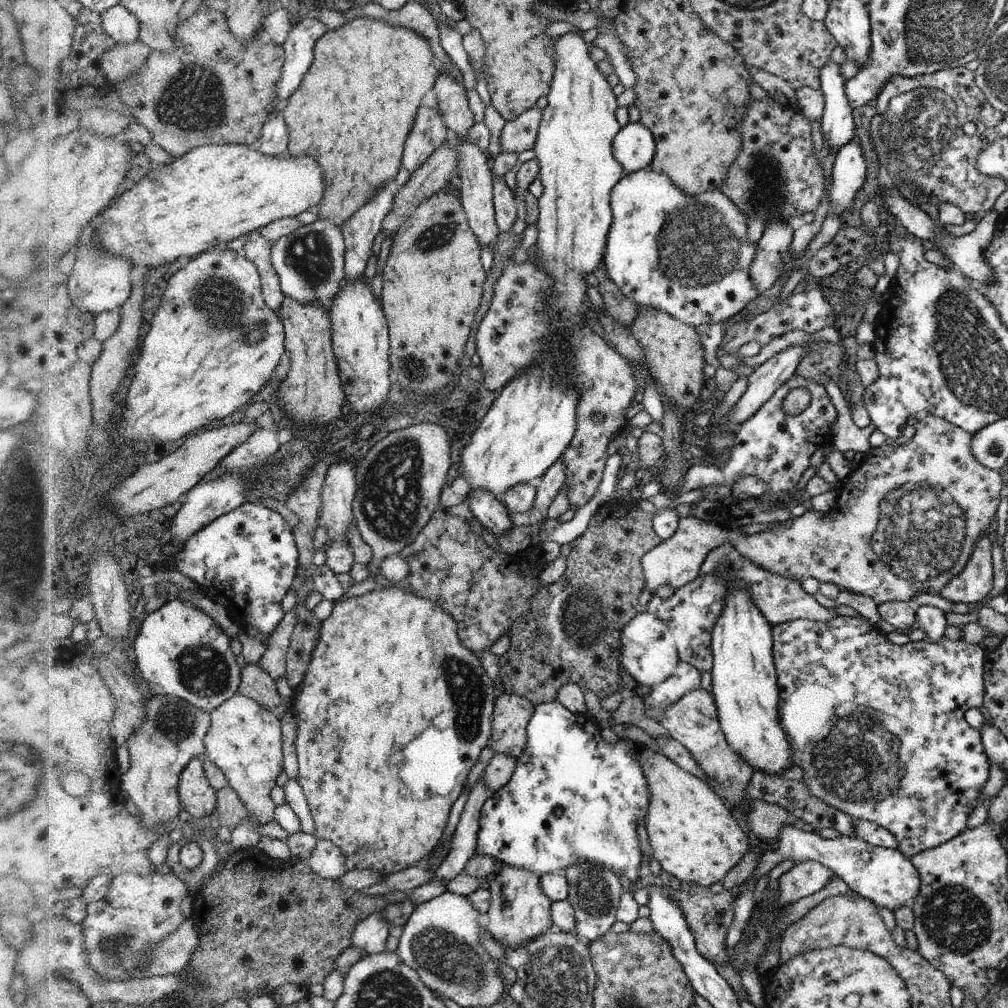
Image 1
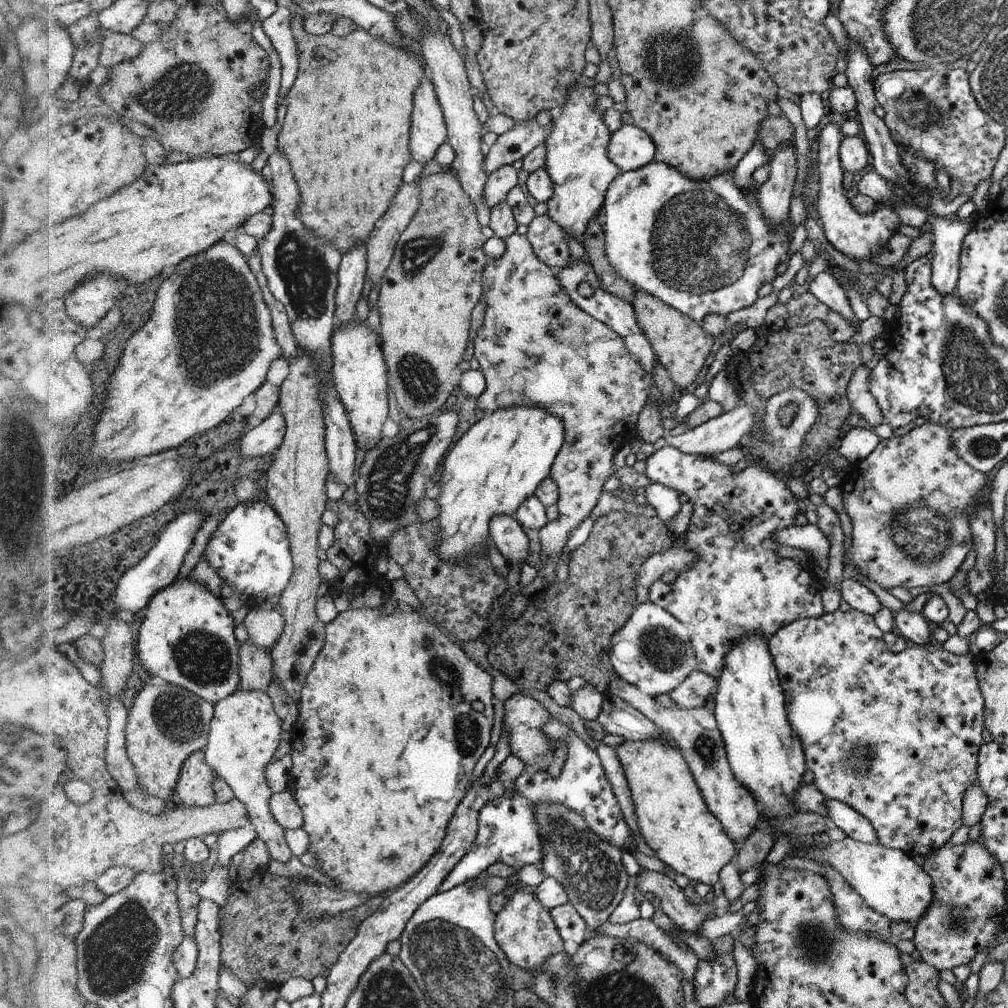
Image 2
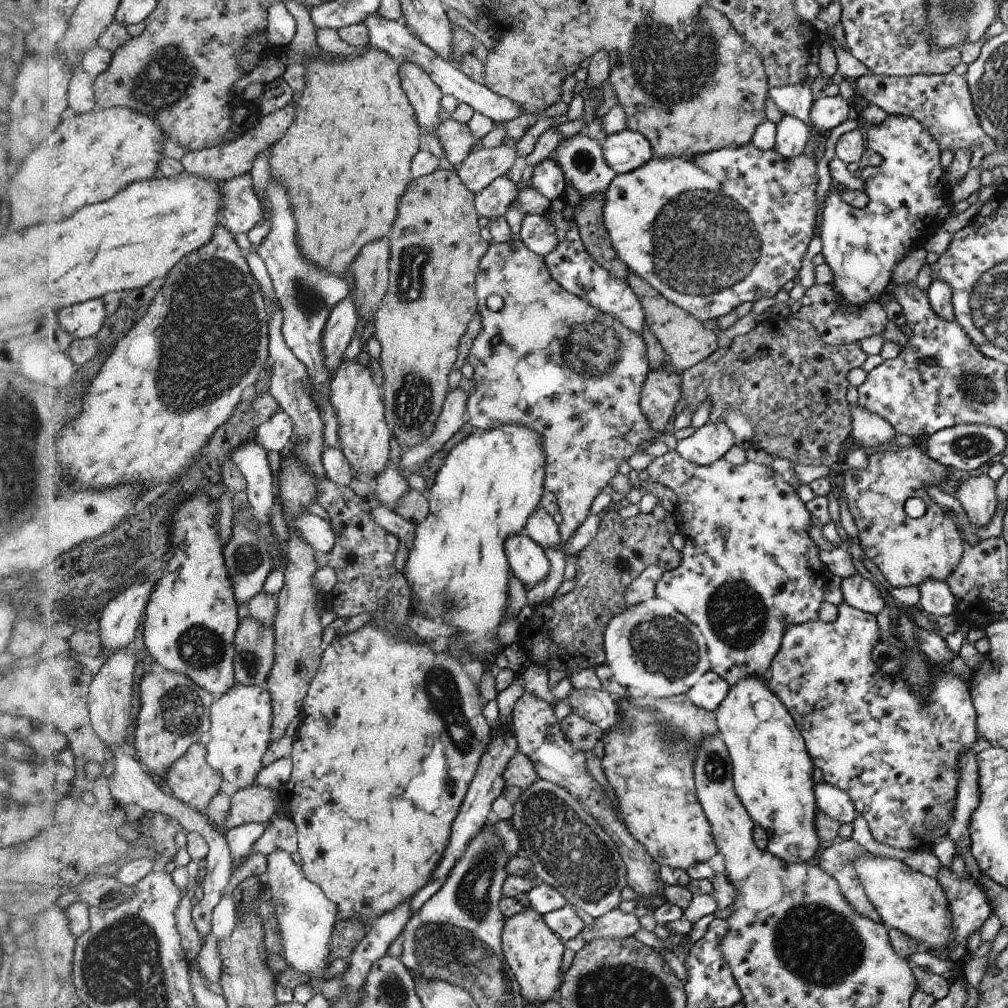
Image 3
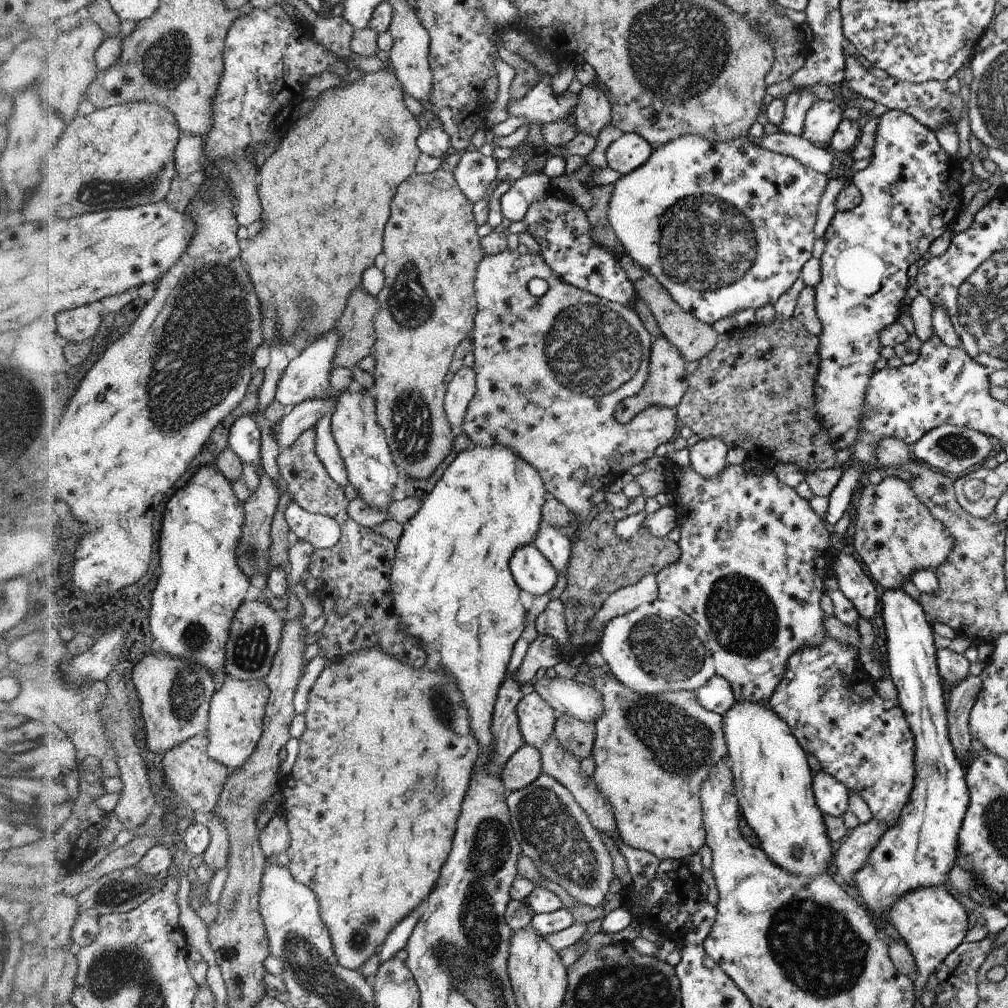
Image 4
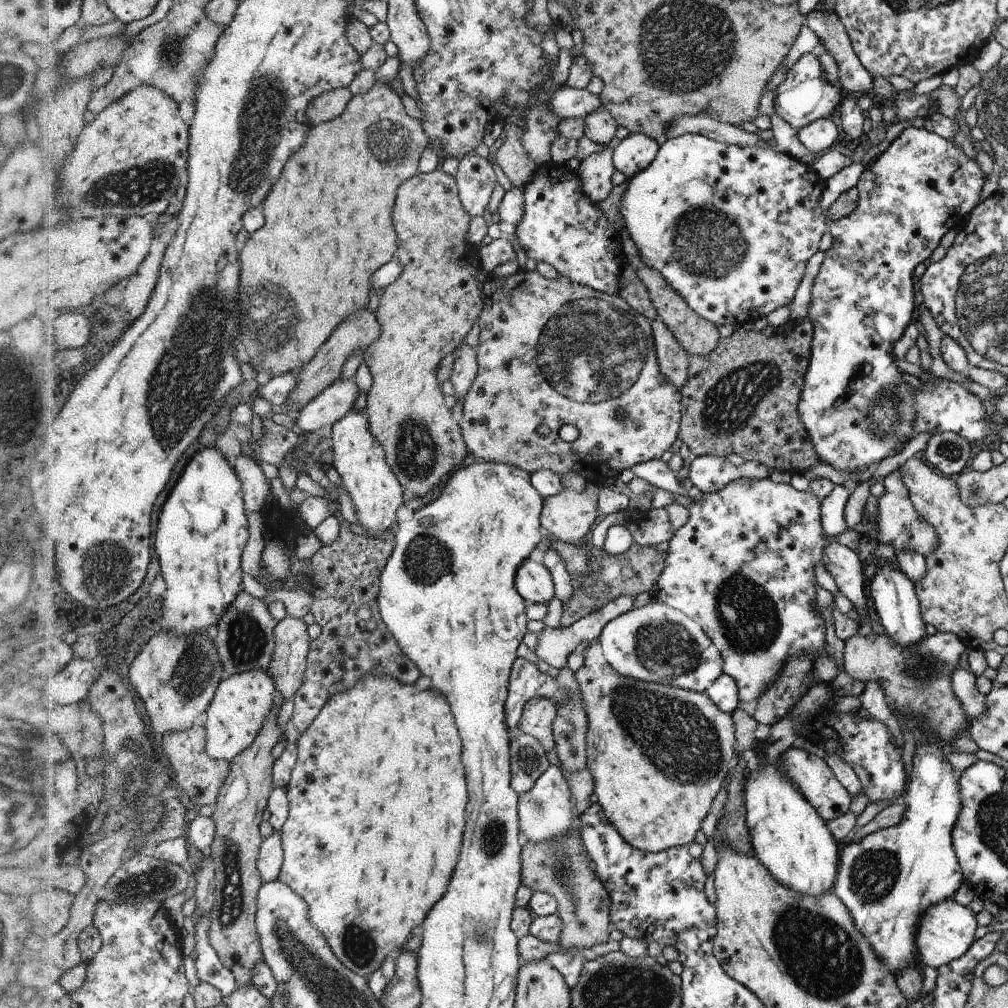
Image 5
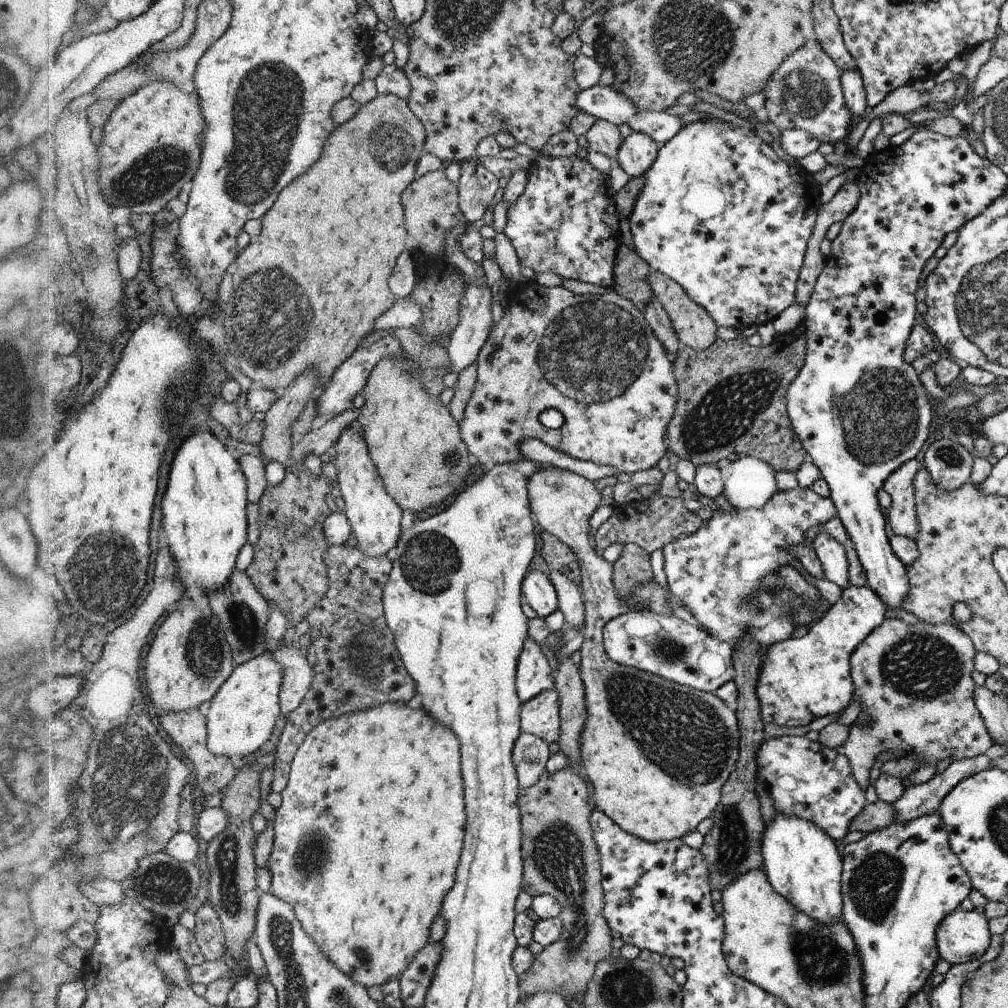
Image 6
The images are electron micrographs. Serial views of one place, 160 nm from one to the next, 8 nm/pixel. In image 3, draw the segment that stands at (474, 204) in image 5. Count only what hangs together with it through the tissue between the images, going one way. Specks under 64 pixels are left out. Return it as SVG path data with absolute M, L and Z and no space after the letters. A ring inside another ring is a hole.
M515 146L484 149L474 148L468 157L457 166L460 180L478 194L498 177L506 175L515 163L519 163Z

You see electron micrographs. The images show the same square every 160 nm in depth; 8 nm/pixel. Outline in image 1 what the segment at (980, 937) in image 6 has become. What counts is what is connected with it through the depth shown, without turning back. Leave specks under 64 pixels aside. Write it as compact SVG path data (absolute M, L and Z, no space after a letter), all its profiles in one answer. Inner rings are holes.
M794 824L784 826L778 834L778 840L778 850L762 852L760 866L753 873L754 882L786 860L792 860L797 864L812 860L830 868L854 893L888 910L894 911L904 904L910 905L920 891L919 872L910 858L904 856L899 849L892 850L892 848L870 845L856 836L838 836L834 840L826 840L814 830Z

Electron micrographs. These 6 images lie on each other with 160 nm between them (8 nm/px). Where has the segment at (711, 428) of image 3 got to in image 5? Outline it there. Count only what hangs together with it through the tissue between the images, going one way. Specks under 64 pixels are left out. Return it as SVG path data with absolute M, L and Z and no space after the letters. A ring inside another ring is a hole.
M704 455L696 457L690 465L688 476L696 493L717 493L726 488L730 482L738 479L768 479L769 468L755 462L744 463L740 467L732 465L725 457Z

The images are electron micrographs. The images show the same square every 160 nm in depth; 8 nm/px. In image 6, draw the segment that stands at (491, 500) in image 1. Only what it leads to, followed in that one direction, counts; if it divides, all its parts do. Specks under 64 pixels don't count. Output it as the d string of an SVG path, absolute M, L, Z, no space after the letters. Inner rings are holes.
M533 570L529 572L522 589L526 602L538 617L546 618L546 616L557 610L559 595L555 592L555 585L541 571Z

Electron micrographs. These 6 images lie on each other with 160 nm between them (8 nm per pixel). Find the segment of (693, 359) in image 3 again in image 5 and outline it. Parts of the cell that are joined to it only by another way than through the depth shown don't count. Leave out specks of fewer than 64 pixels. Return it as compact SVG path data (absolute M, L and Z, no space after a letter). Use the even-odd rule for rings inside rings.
M621 225L621 235L624 239L624 252L626 262L632 265L636 274L641 278L644 288L649 292L652 304L656 307L658 318L664 321L664 324L674 333L676 340L680 346L684 348L688 356L690 355L707 355L714 351L719 344L720 335L718 333L718 326L712 321L706 320L700 316L688 303L684 297L677 292L675 288L664 278L661 272L656 269L646 266L642 262L639 250L632 240L627 228Z

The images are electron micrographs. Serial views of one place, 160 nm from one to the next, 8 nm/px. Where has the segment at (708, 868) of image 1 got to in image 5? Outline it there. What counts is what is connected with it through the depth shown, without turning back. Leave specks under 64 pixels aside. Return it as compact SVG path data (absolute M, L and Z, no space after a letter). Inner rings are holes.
M599 640L592 641L582 656L582 668L575 672L575 677L587 714L587 769L593 776L597 802L623 839L641 851L657 853L670 847L688 846L701 830L712 800L729 775L734 758L732 714L724 714L706 692L639 681L617 673L604 658Z

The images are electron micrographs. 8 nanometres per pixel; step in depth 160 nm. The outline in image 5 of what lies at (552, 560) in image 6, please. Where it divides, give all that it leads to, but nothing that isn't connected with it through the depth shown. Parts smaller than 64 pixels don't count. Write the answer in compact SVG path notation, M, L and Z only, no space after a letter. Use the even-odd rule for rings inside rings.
M553 538L550 548L554 549L565 562L573 588L571 599L563 604L560 623L564 627L574 624L582 617L603 607L608 602L607 592L624 592L626 596L636 597L642 592L654 590L657 580L664 570L667 555L656 552L656 547L643 547L634 542L626 552L618 556L609 555L603 548L595 547L591 540L584 541L582 545L575 545ZM592 559L598 559L601 564L601 568L595 573L588 566Z

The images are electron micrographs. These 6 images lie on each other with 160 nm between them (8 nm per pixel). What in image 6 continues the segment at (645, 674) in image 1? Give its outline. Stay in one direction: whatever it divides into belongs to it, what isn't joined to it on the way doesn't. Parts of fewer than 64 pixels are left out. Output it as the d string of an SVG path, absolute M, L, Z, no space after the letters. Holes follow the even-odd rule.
M628 610L604 625L603 643L611 659L618 664L644 669L700 691L714 693L736 676L730 644L674 615Z

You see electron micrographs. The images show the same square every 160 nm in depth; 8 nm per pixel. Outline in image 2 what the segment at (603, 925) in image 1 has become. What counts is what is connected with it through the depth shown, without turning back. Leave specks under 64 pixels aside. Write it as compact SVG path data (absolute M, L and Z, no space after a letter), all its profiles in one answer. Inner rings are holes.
M540 801L533 808L535 823L539 825L539 835L543 845L543 859L540 869L545 877L552 877L559 881L567 891L567 897L571 905L583 916L589 929L596 929L600 924L609 920L609 916L615 911L622 900L630 876L622 865L621 850L613 844L602 840L580 816L580 813L570 810L559 802Z

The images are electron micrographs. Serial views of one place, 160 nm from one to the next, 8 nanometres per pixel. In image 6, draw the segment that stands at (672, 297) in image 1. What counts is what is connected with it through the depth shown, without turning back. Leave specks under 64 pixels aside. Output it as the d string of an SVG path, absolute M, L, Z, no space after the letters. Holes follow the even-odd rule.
M715 117L694 120L684 125L667 143L660 146L655 164L644 174L645 185L634 210L629 216L635 251L649 264L650 270L660 271L681 284L693 301L702 305L718 326L732 326L739 331L757 324L773 322L778 315L794 304L796 280L807 251L808 239L818 212L820 189L810 174L784 162L766 142L762 142L752 129L732 125Z

